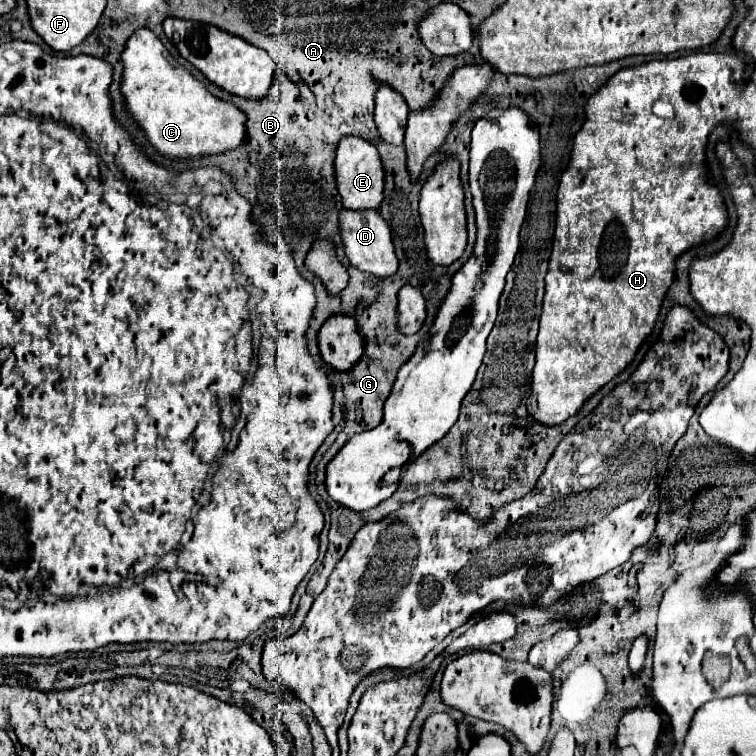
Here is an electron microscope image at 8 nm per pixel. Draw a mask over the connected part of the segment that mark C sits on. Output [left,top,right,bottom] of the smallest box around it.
[121,27,245,159]

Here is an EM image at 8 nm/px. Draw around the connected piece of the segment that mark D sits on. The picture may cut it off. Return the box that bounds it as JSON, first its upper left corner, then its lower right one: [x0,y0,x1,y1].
[339,209,397,277]

